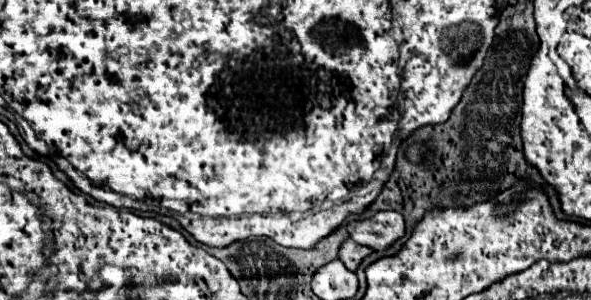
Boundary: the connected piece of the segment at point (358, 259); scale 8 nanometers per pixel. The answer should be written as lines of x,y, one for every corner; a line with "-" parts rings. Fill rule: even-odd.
348,239
344,245
342,245
342,251
340,251
340,261
350,269
350,271
356,271
358,265
372,253
370,247
362,247
358,243
354,243
352,239

